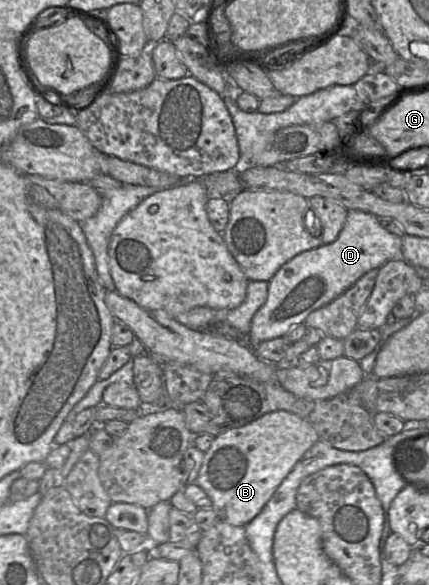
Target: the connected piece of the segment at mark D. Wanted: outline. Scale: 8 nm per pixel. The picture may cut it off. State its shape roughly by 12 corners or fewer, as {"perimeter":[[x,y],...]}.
{"perimeter":[[348,210],[334,242],[271,278],[248,346],[283,337],[368,271],[402,238]]}

